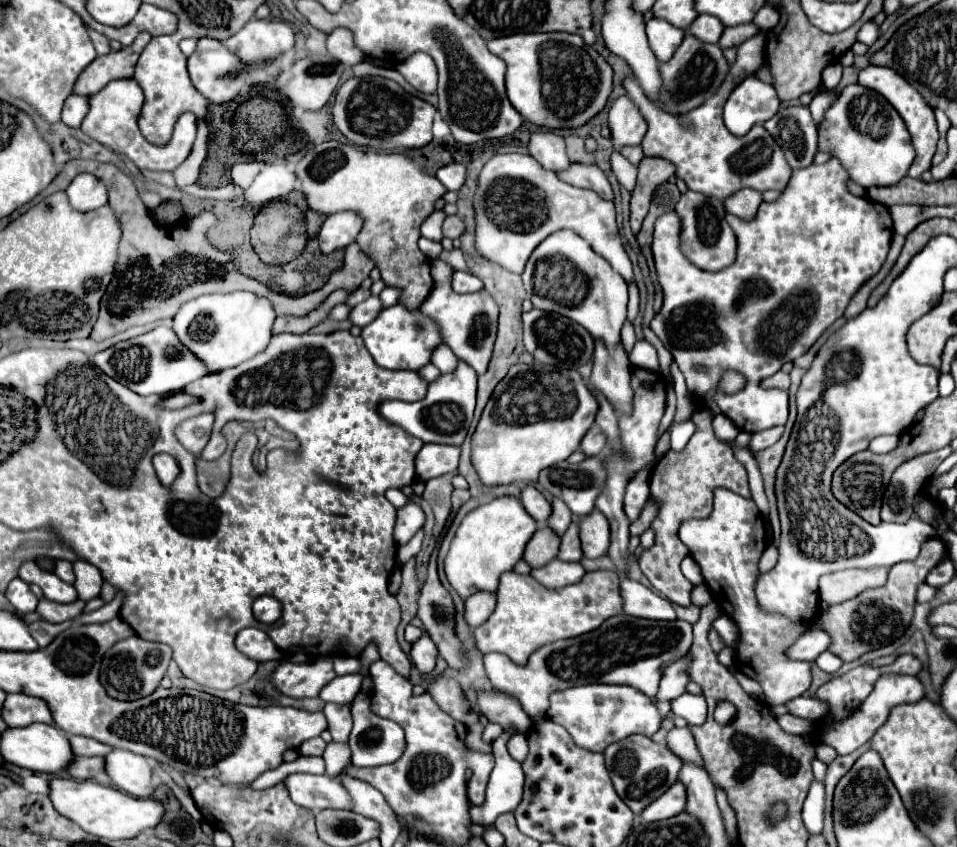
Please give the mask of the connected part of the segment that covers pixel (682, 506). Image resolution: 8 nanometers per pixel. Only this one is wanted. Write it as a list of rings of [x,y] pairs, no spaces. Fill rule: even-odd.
[[[702,401],[696,402],[695,411],[691,419],[696,424],[696,433],[692,435],[690,443],[682,453],[670,455],[670,465],[664,467],[664,459],[658,461],[654,473],[650,477],[650,495],[656,497],[662,507],[652,523],[656,531],[656,543],[640,555],[640,569],[650,579],[650,583],[672,603],[690,605],[690,591],[694,585],[682,575],[680,563],[688,555],[686,545],[678,537],[680,523],[686,519],[704,519],[712,511],[712,495],[716,487],[726,487],[742,497],[750,497],[748,475],[744,465],[734,459],[734,451],[730,443],[718,441],[712,431],[712,410]]]

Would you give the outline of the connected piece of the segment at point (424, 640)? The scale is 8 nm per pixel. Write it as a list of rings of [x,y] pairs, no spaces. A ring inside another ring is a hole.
[[[422,635],[410,651],[412,663],[420,673],[430,673],[436,667],[436,659],[438,659],[438,649],[432,643],[432,639],[428,635]]]

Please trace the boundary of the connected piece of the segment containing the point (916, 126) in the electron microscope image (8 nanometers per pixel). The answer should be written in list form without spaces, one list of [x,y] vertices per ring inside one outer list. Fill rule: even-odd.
[[[868,65],[866,69],[860,71],[860,79],[858,83],[862,87],[874,89],[878,91],[882,97],[886,97],[890,101],[890,105],[894,105],[894,109],[900,113],[900,117],[904,119],[910,135],[912,135],[912,145],[916,149],[916,159],[908,171],[910,177],[920,177],[924,171],[928,171],[932,167],[932,157],[936,151],[936,143],[938,143],[938,129],[936,129],[936,119],[934,119],[934,111],[932,107],[924,101],[924,97],[902,77],[898,75],[894,69],[890,67],[876,67],[876,65]]]

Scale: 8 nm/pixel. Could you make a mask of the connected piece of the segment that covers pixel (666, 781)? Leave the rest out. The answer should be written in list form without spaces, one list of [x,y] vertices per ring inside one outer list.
[[[630,735],[622,741],[612,743],[604,751],[604,757],[616,793],[634,813],[642,813],[652,801],[656,801],[678,779],[678,773],[682,769],[680,757],[670,751],[668,745],[654,743],[646,735]]]

